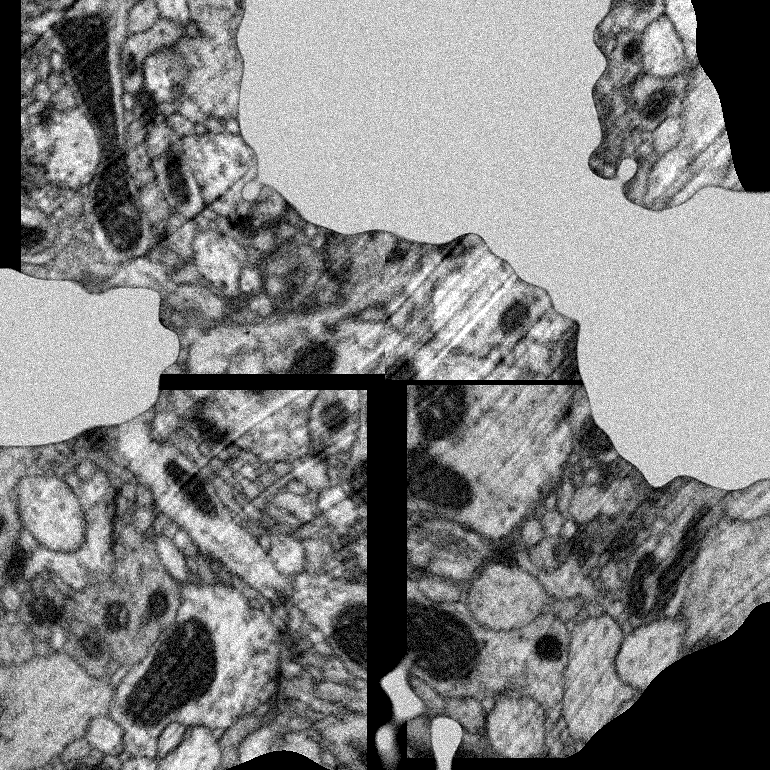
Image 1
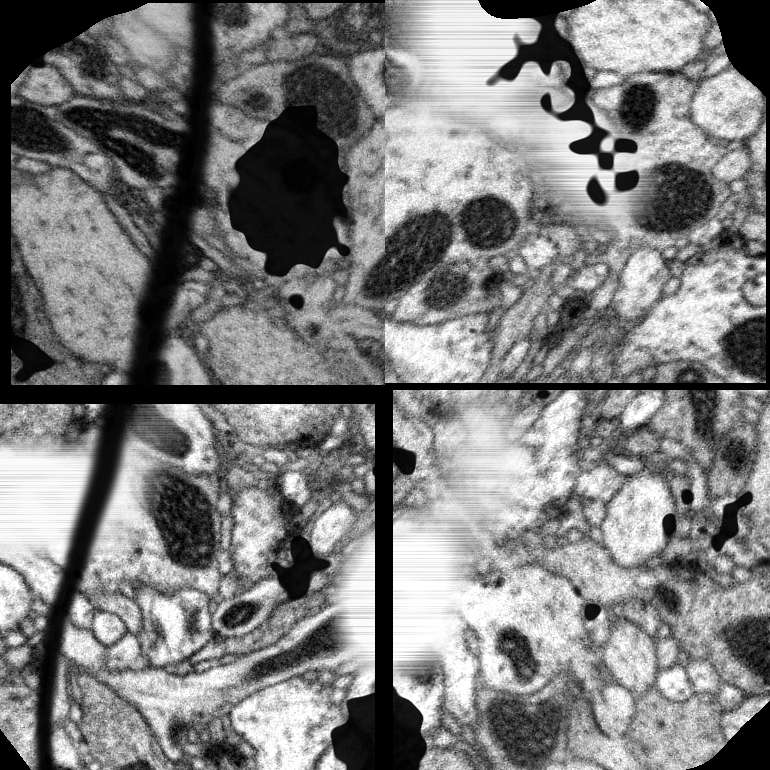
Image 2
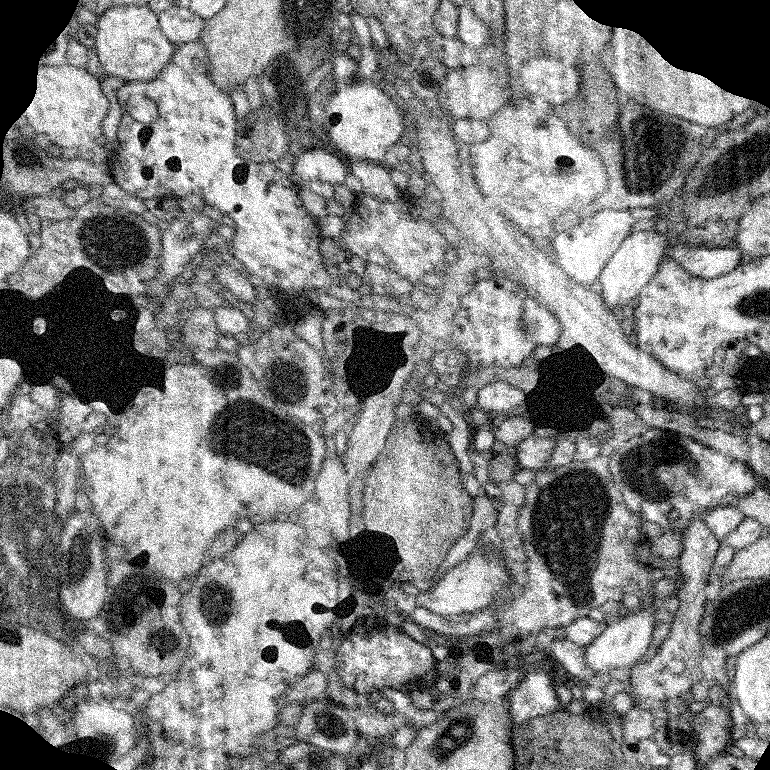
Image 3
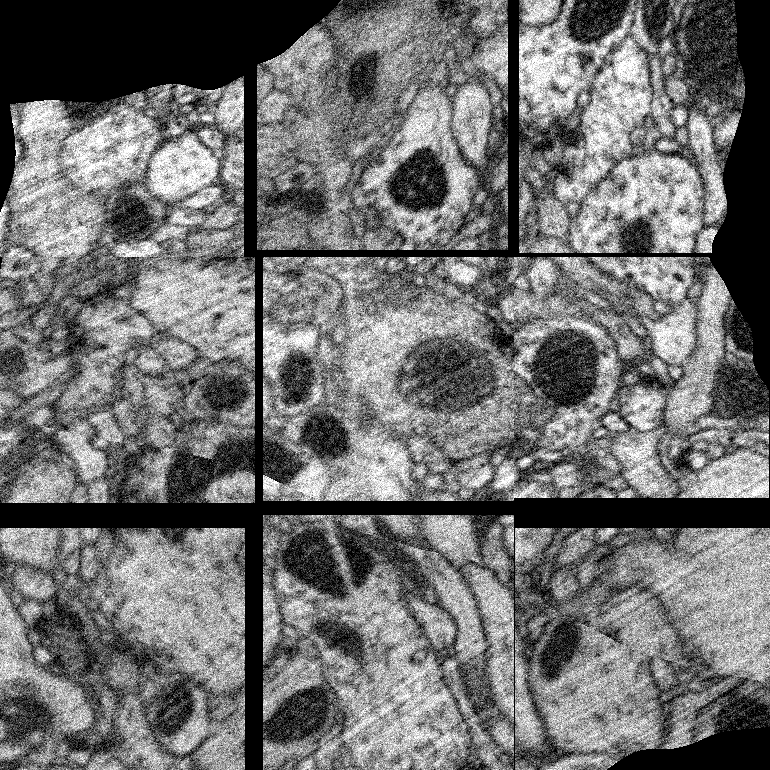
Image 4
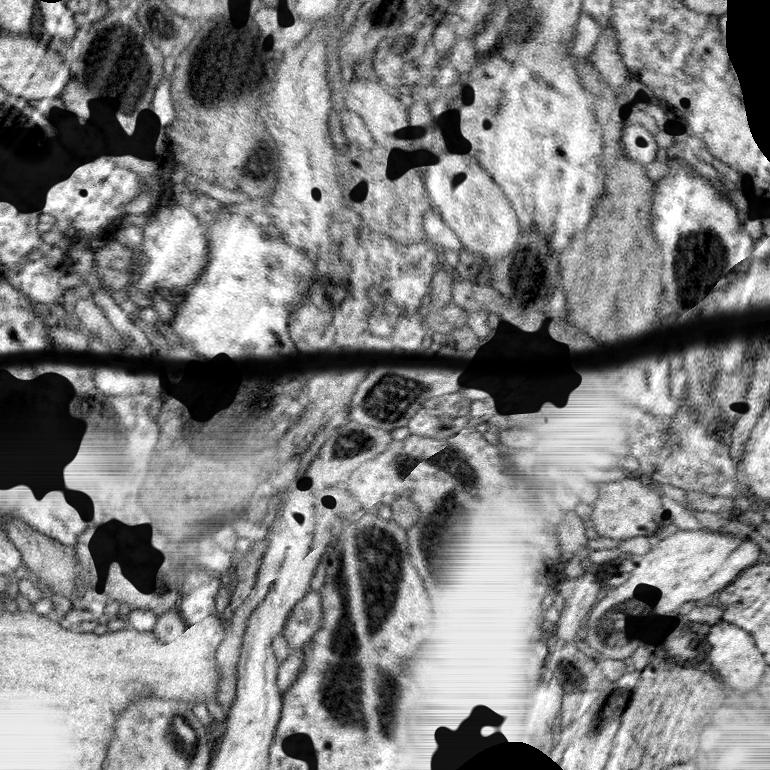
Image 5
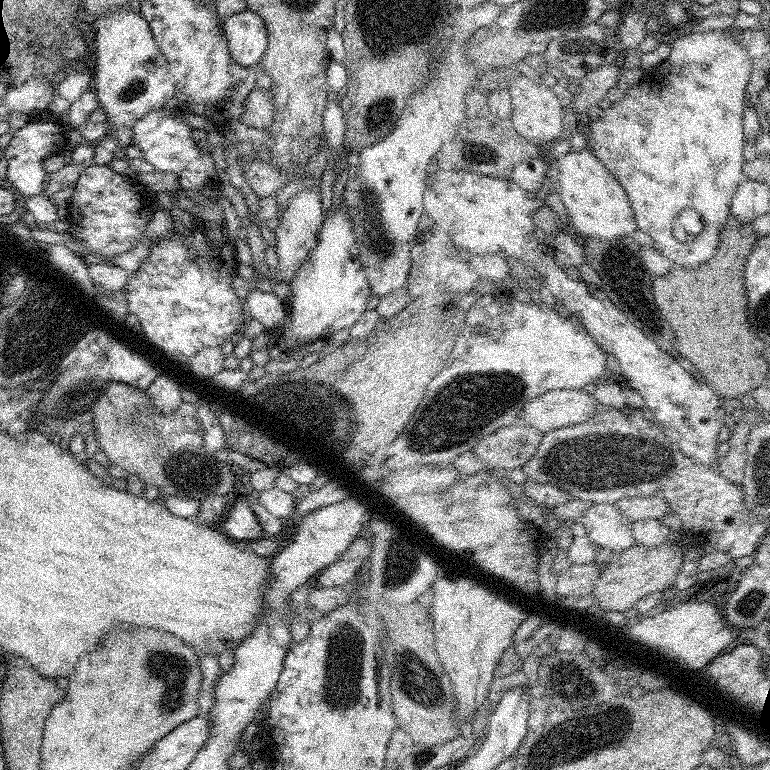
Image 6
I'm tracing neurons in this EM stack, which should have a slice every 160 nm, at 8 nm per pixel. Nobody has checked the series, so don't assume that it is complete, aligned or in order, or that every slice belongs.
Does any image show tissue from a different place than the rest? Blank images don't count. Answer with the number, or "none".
none

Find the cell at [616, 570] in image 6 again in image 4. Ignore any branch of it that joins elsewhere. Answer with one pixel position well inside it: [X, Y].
[40, 495]

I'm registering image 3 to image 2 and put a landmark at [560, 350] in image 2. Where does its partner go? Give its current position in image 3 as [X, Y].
[295, 256]

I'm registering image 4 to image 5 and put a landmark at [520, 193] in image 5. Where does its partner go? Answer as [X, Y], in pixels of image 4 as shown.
[135, 177]

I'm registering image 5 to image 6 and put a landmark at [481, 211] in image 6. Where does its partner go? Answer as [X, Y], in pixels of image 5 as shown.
[392, 282]

